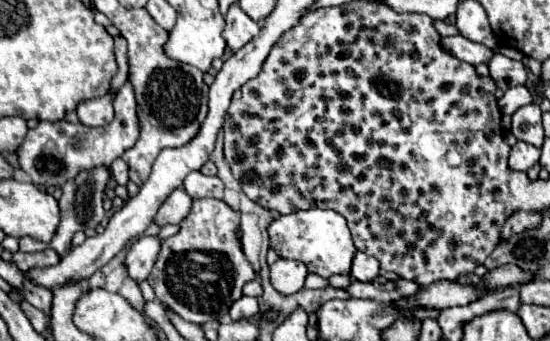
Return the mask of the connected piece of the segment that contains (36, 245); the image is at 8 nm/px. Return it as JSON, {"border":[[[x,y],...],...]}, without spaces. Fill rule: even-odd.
{"border":[[[22,237],[20,239],[20,251],[24,253],[36,253],[36,251],[44,251],[48,245],[38,241],[38,239],[32,239],[32,237]]]}

